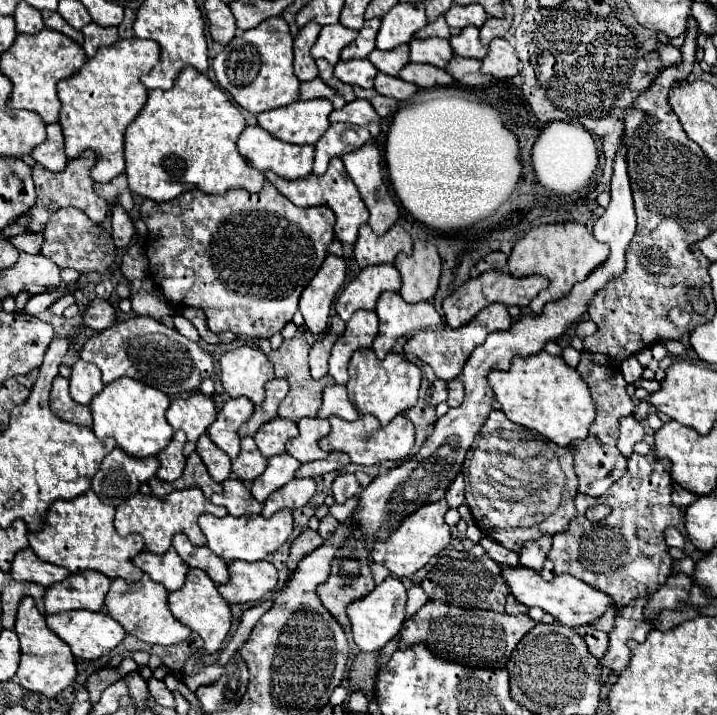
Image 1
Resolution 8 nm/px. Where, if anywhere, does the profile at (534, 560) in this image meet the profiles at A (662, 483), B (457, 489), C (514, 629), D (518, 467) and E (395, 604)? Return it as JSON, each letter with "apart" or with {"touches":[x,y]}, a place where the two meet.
{"A":{"touches":[550,547]},"B":"apart","C":"apart","D":{"touches":[534,539]},"E":"apart"}

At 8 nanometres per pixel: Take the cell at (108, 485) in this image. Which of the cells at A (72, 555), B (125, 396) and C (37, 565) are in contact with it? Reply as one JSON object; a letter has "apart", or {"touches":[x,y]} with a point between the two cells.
{"A":{"touches":[100,499]},"B":{"touches":[124,450]},"C":"apart"}

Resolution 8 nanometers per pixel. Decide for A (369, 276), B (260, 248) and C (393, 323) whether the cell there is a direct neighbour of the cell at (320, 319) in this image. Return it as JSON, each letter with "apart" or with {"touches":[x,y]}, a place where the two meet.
{"A":{"touches":[337,295]},"B":{"touches":[309,281]},"C":"apart"}

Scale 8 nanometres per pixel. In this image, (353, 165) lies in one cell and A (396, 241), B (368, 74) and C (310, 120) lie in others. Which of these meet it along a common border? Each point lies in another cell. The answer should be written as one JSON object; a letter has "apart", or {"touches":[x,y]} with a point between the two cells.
{"A":{"touches":[376,232]},"B":"apart","C":"apart"}

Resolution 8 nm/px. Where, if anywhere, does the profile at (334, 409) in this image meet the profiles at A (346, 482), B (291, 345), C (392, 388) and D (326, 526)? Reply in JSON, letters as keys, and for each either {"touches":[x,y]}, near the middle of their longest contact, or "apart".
{"A":"apart","B":{"touches":[321,398]},"C":{"touches":[351,401]},"D":"apart"}

